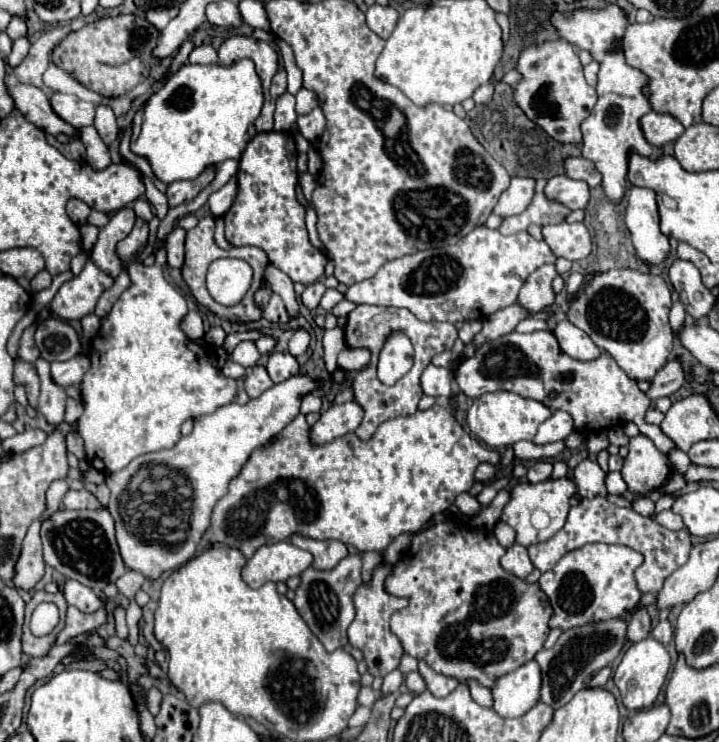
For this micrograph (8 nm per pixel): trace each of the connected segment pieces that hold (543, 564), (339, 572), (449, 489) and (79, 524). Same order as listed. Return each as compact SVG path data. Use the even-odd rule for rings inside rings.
M600 496L582 498L578 506L570 508L564 528L558 534L554 534L550 540L546 540L542 544L528 546L528 552L530 552L532 564L540 572L546 572L546 570L552 570L564 554L578 550L590 542L624 544L624 546L640 552L644 556L644 562L640 568L636 568L634 578L636 578L638 590L642 594L648 594L648 592L656 594L662 588L662 582L666 580L666 576L670 576L678 566L682 566L688 560L688 552L690 552L688 530L678 530L678 532L668 530L668 528L660 526L654 518L644 518L644 516L636 514L632 508L614 506L606 498L600 498Z
M356 554L356 556L344 558L332 570L314 570L314 568L308 568L300 576L302 582L300 582L298 590L296 590L294 606L296 606L298 614L304 618L304 622L308 624L308 628L312 630L312 634L322 642L322 646L328 652L334 652L334 650L344 648L348 644L346 630L348 630L348 626L354 620L352 596L354 596L354 590L362 582L360 570L362 570L362 560Z
M442 404L418 410L412 416L386 420L366 442L350 432L330 444L312 444L310 426L306 424L304 414L298 414L296 420L270 442L256 448L240 474L230 480L228 494L214 506L212 522L204 540L236 548L246 560L260 546L288 540L292 534L316 540L340 540L356 546L360 552L384 550L396 536L418 532L434 514L452 506L460 492L468 492L474 484L474 470L482 462L498 464L500 454L496 450L482 448L482 444L458 424L452 410Z
M58 510L42 520L40 538L44 546L44 562L48 566L66 578L94 588L98 594L106 584L116 582L126 572L114 536L114 520L108 510Z

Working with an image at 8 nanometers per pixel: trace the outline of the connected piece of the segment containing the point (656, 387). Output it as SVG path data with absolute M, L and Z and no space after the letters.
M670 360L658 374L652 378L652 388L646 392L650 400L656 400L660 396L674 394L684 384L686 372L680 360Z

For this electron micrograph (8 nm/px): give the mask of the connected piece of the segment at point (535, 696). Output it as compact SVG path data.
M536 660L496 678L492 686L494 710L504 718L518 718L540 700L540 666Z

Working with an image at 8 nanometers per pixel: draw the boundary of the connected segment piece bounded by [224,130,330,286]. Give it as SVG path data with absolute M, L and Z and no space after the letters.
M262 132L256 134L242 158L238 170L238 196L232 208L224 214L226 240L232 246L258 246L266 252L268 260L286 272L292 282L312 284L324 276L324 268L330 260L326 248L316 248L308 240L304 224L304 206L296 196L296 142L290 132Z

